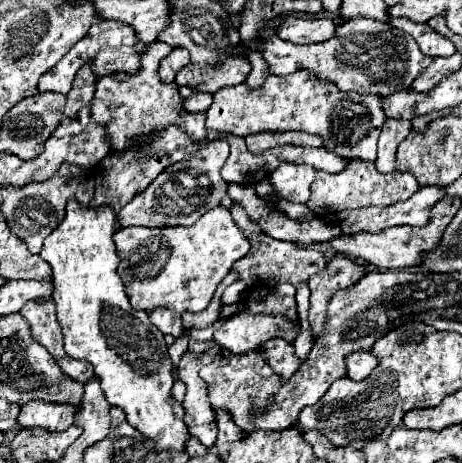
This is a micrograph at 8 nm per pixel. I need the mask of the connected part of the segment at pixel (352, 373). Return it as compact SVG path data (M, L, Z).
M353 352L351 356L347 356L345 364L347 364L347 376L351 380L363 380L371 374L371 370L377 366L377 356L371 352Z

